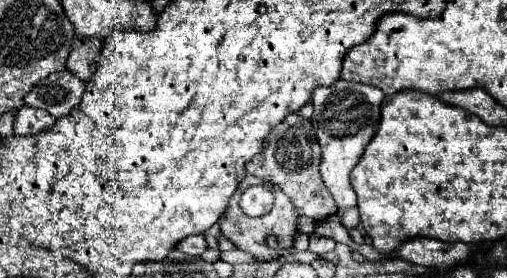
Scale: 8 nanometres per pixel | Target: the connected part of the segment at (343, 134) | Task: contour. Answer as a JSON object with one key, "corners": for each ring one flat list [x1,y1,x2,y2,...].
{"corners":[[339,79,337,83,333,83,329,87,315,87,315,91,311,95,311,103,315,109,311,123,313,123,315,135,317,135,317,141,321,147,319,171,323,175,327,189,331,191,335,203,339,205,339,213,325,221,317,222,313,233,319,237,327,237,337,243,343,243,343,245,351,247,351,251,355,251,357,245,351,241,347,229,339,223,339,215,343,211,347,211,349,207,357,205,357,195,349,183,349,175,351,175,353,167,359,163,367,143,373,139,373,135,379,127,383,97,385,97,383,91,379,91,371,85,351,83,351,81,343,81,343,79]]}

